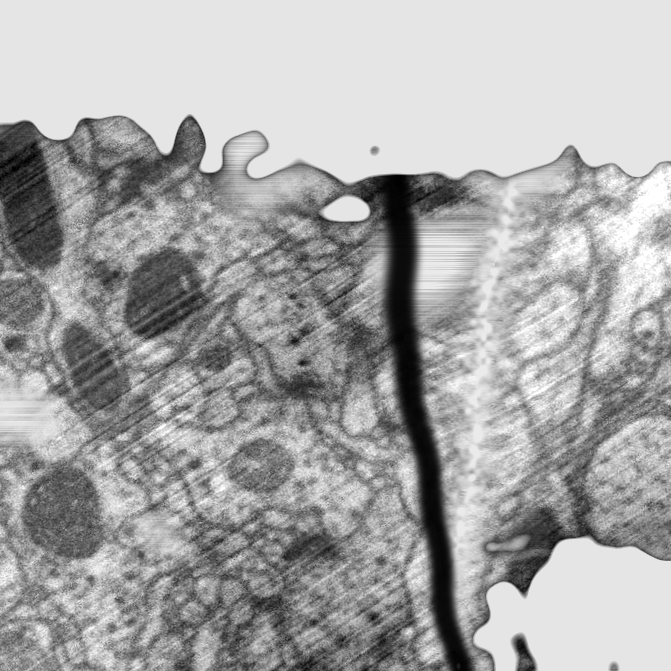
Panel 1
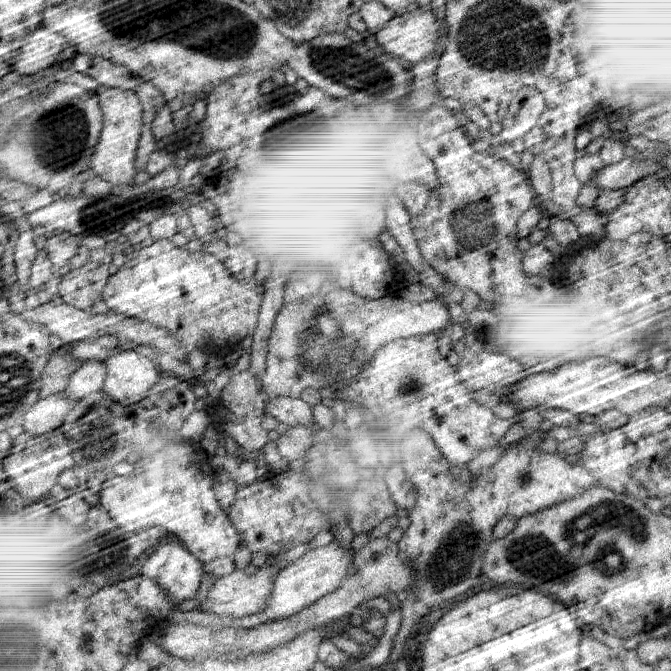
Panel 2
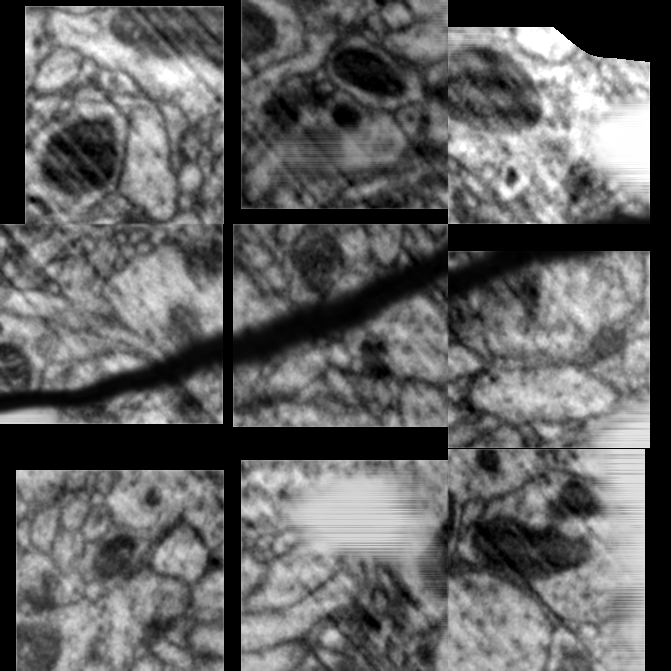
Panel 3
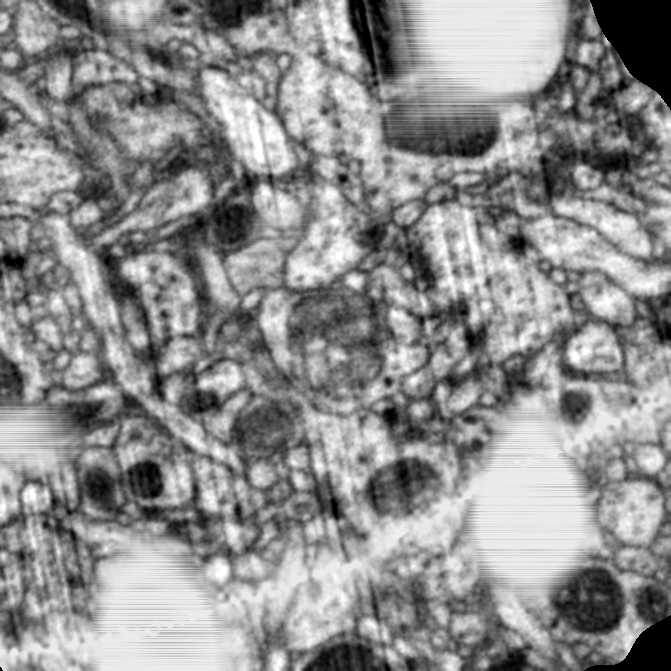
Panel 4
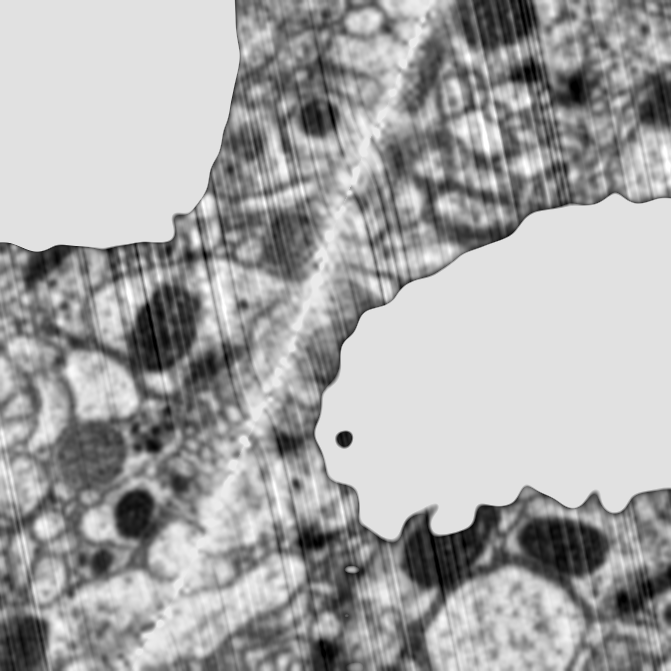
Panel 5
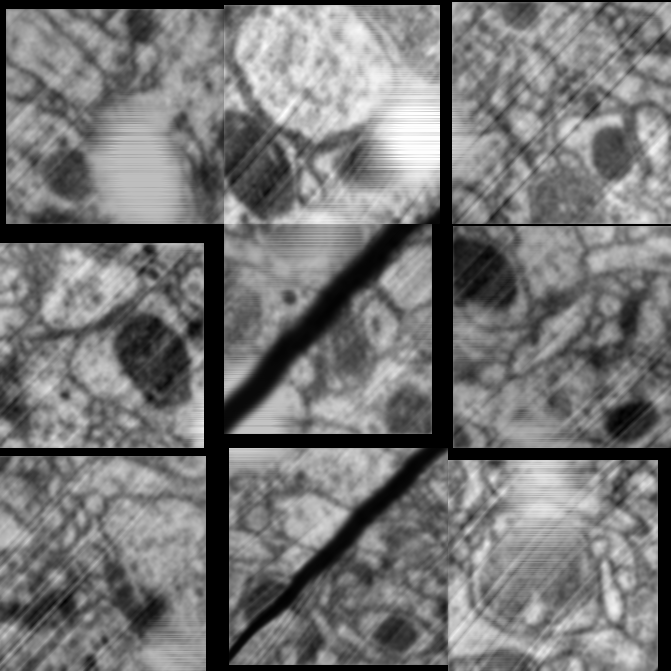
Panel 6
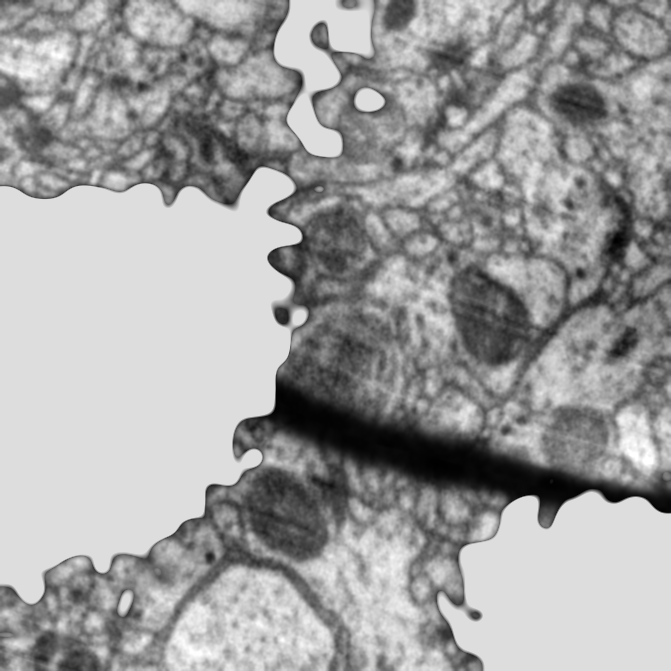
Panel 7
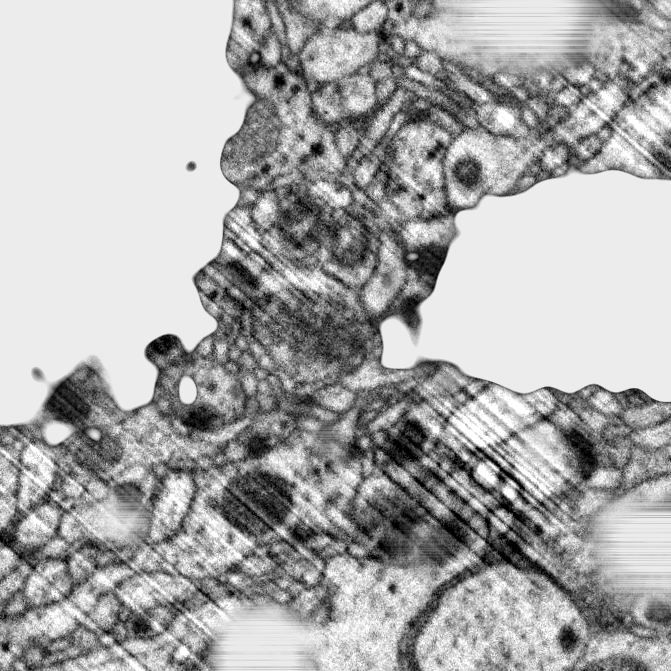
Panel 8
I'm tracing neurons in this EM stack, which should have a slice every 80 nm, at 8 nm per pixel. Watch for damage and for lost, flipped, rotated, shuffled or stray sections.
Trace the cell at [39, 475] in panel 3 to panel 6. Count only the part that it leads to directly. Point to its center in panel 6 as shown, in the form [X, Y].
[480, 161]

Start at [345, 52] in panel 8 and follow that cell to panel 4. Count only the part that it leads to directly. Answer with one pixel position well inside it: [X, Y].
[49, 466]

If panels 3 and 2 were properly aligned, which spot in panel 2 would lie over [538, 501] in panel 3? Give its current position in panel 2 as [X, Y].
[569, 514]

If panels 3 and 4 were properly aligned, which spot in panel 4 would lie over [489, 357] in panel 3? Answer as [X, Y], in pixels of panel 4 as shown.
[242, 173]

